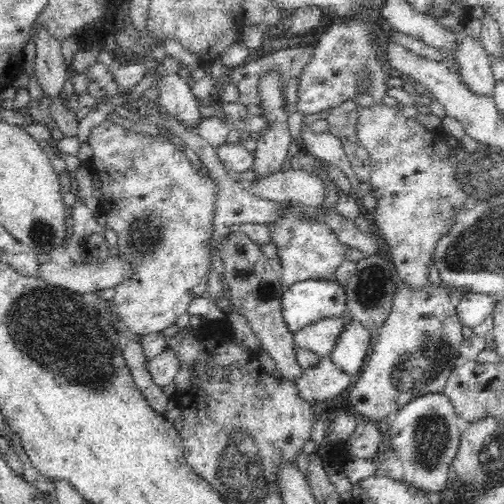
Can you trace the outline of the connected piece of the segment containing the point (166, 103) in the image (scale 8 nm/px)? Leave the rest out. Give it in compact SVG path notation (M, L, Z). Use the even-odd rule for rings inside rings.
M166 74L155 80L154 88L157 90L157 100L159 104L170 115L178 121L182 121L188 127L196 127L202 122L198 102L192 95L190 84L178 75Z

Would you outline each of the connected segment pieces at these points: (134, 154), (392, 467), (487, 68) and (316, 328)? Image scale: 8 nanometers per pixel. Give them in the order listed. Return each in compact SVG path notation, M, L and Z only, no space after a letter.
M104 120L92 128L92 134L89 135L87 143L90 148L92 148L92 166L98 170L95 176L100 178L100 190L102 191L102 197L100 199L100 205L98 207L98 212L106 217L106 224L108 224L108 231L116 232L118 236L116 244L116 256L124 264L128 266L128 269L132 271L132 274L120 282L114 288L114 297L112 299L115 305L117 314L120 316L121 323L128 327L130 332L134 334L140 334L141 337L161 332L164 328L172 326L175 324L178 317L187 312L190 302L197 298L197 296L204 295L207 293L207 285L209 282L209 273L212 271L212 232L214 230L214 210L217 210L217 199L220 197L220 185L216 182L212 176L206 176L202 172L198 172L190 161L186 159L184 152L180 148L168 139L166 140L156 140L156 137L152 136L152 131L142 134L142 132L134 132L134 126L124 127L118 125L112 120Z
M443 392L413 398L387 422L387 444L374 461L374 474L389 475L439 494L452 479L450 464L457 455L462 430L464 422Z
M466 36L459 45L457 65L460 78L478 95L492 95L495 89L494 73L480 37Z
M346 315L341 318L324 318L305 326L304 329L292 333L295 346L310 350L319 357L328 358L336 346L337 338L343 325L350 319Z

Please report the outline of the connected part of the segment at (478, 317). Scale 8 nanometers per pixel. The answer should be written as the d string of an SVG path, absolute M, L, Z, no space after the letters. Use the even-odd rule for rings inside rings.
M481 293L463 294L462 301L457 307L457 316L465 328L476 328L493 312L496 306L496 297Z

